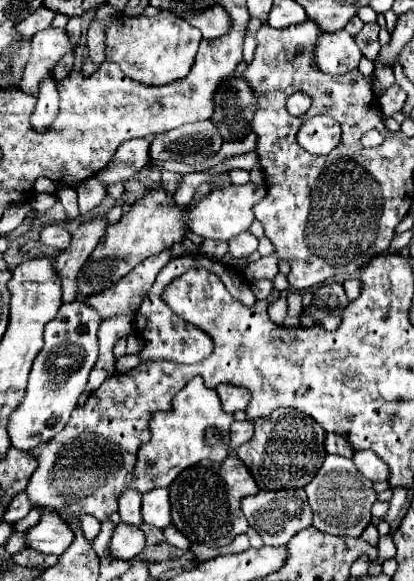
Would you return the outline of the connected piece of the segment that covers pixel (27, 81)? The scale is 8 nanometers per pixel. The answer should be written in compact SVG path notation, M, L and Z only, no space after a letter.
M46 27L46 29L38 31L36 37L32 37L32 55L24 69L20 89L36 95L36 91L38 91L36 87L44 79L50 79L58 61L64 55L72 53L74 49L76 49L76 43L72 43L66 29Z

